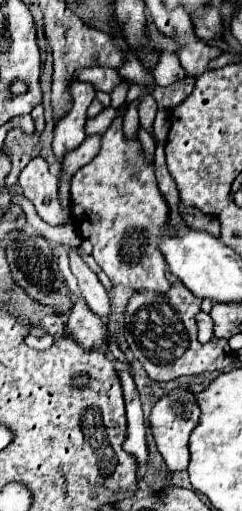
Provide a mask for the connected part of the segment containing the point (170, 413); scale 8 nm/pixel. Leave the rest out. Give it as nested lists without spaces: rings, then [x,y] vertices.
[[[184,387],[172,389],[168,395],[158,399],[158,403],[154,403],[150,417],[148,417],[148,425],[152,429],[156,447],[170,471],[184,471],[188,467],[188,461],[190,461],[188,437],[190,437],[192,429],[198,425],[198,419],[200,419],[200,407],[196,403],[196,397],[192,391],[188,391]]]

